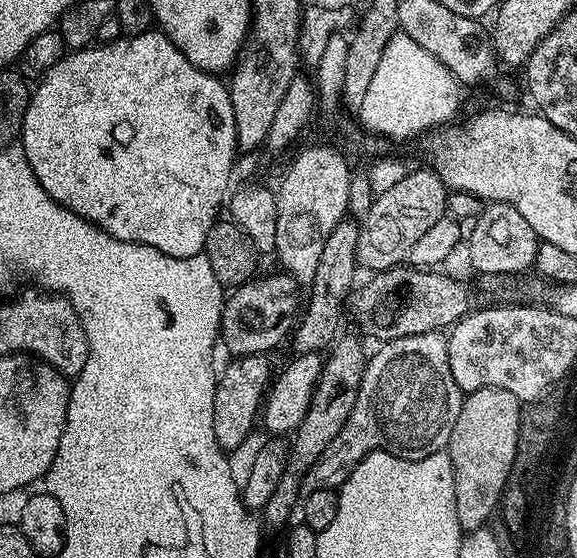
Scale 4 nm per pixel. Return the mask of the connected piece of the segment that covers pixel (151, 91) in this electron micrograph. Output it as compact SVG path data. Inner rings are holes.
M162 31L142 33L136 37L124 35L104 45L96 43L85 49L68 52L48 73L38 78L36 85L39 86L36 89L34 86L25 111L21 148L29 159L29 167L33 167L33 175L37 175L37 183L41 183L45 191L49 191L54 201L61 203L69 211L81 215L101 231L113 235L113 239L148 245L170 257L192 257L204 252L209 231L215 226L225 205L225 203L203 201L203 76L205 74L205 71L184 61L177 46Z

